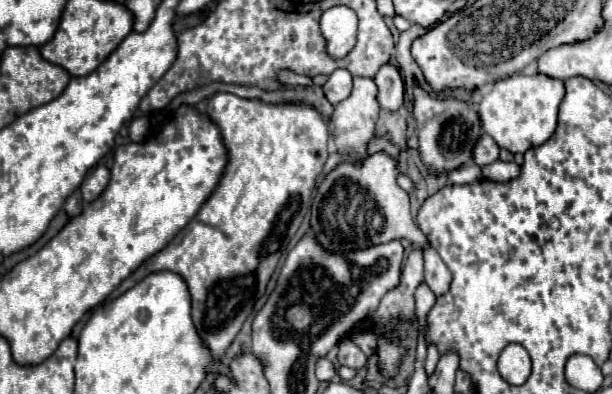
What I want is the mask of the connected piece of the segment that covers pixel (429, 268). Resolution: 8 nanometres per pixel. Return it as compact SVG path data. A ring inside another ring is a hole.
M432 247L424 249L424 277L426 285L434 291L434 295L444 295L450 289L452 273Z

